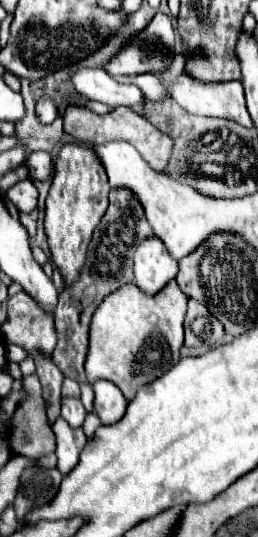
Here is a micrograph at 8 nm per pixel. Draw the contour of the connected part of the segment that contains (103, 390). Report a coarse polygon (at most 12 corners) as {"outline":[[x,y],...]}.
{"outline":[[107,380],[95,382],[101,424],[119,422],[127,400]]}

